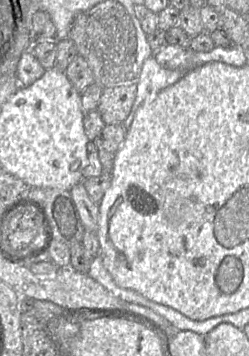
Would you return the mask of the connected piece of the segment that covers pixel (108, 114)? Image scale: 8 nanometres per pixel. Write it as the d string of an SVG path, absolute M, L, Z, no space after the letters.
M117 84L103 88L96 110L105 124L122 124L137 94L137 84Z

